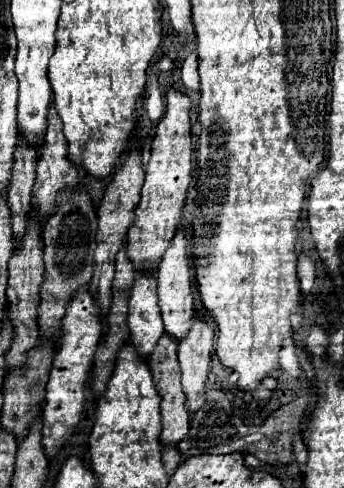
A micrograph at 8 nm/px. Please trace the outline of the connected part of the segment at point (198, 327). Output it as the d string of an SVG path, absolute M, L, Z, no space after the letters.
M194 316L192 330L178 346L178 362L182 368L182 390L186 394L186 408L188 408L190 416L194 416L202 408L202 404L206 402L206 378L210 372L212 352L214 352L214 326L212 326L212 322Z

